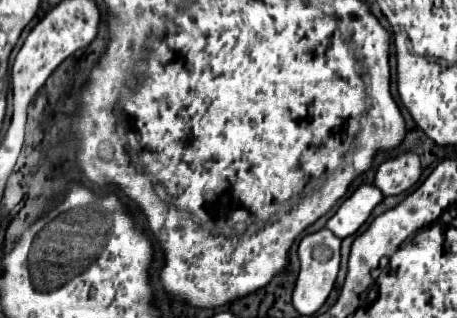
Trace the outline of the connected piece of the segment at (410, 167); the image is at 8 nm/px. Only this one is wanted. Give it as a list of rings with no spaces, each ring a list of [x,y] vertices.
[[[401,152],[393,158],[383,160],[375,170],[373,184],[383,196],[401,194],[411,188],[421,176],[421,162],[415,152]]]

